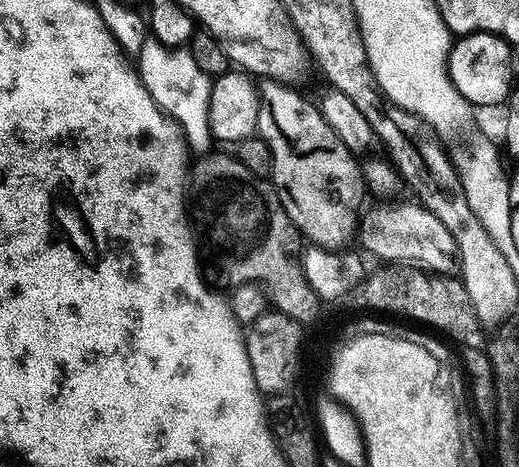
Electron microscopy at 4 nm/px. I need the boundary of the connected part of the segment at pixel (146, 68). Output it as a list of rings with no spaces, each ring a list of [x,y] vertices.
[[[149,37],[136,56],[136,69],[153,102],[182,127],[187,147],[198,156],[208,154],[214,145],[209,128],[209,106],[213,79],[198,67],[187,47],[169,47]]]

